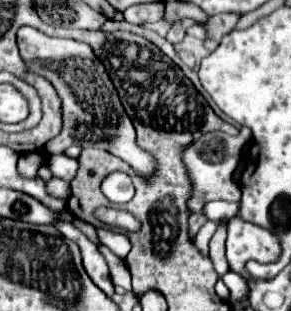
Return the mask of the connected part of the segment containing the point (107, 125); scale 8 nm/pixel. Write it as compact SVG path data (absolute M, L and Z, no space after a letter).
M23 27L23 31L17 33L17 45L27 67L49 79L63 101L63 131L47 143L45 151L65 151L69 145L99 147L121 157L135 171L139 171L139 175L151 175L155 171L153 155L137 145L135 127L127 117L103 63L95 57L87 43L57 39L33 27Z

